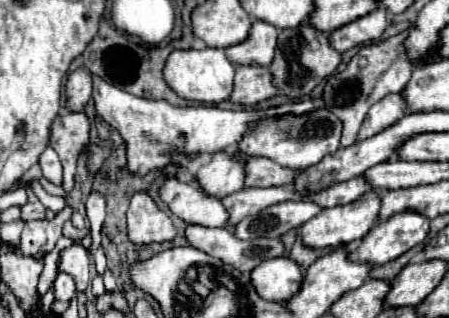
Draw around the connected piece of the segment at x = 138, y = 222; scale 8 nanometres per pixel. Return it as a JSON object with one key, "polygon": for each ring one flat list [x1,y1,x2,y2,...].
{"polygon":[[136,193,130,201,128,237,138,249,150,243,174,241,172,219,156,205,148,193]]}

